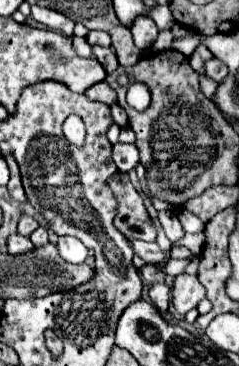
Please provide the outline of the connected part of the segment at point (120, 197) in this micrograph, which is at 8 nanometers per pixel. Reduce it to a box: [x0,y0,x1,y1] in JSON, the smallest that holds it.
[106,173,156,241]

